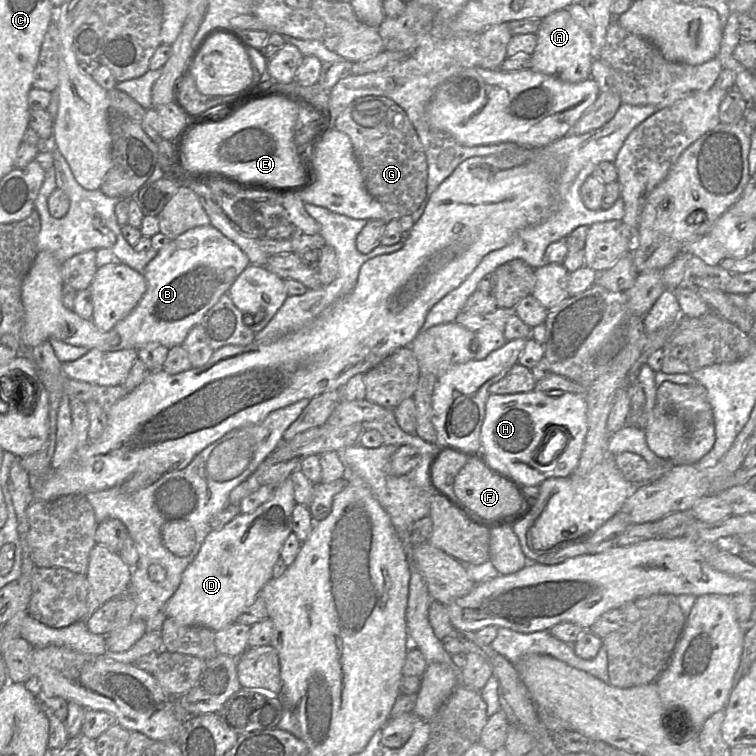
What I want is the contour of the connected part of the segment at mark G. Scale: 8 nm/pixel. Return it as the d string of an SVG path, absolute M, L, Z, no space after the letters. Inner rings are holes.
M367 95L352 101L329 125L345 133L351 140L367 192L387 211L387 221L414 213L427 193L428 167L419 136L407 113L384 95Z

